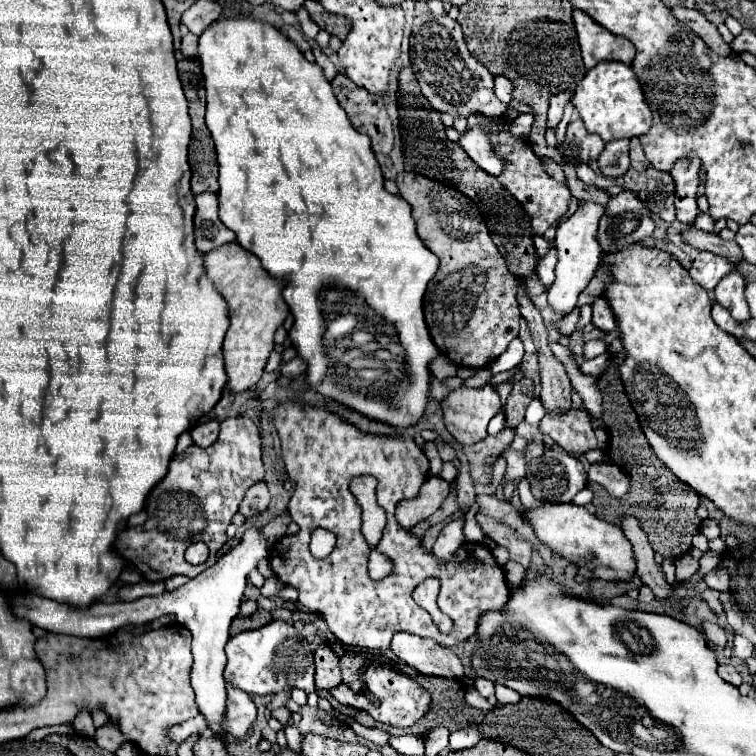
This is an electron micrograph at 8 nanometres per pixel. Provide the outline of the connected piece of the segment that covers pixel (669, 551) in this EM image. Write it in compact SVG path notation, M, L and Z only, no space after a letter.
M613 356L609 362L609 368L599 378L599 388L603 394L603 422L609 430L609 448L607 456L629 474L631 488L623 498L613 498L609 492L605 492L599 484L589 484L595 490L593 506L595 516L603 518L605 522L621 526L623 518L633 516L639 520L639 526L647 534L649 542L653 544L653 550L661 554L663 558L681 558L681 554L689 552L691 538L697 534L701 520L697 518L695 510L699 506L699 494L683 484L661 460L657 460L655 452L649 448L643 430L639 426L637 414L631 408L631 402L623 390L623 382L619 376L619 364L623 362L623 356Z

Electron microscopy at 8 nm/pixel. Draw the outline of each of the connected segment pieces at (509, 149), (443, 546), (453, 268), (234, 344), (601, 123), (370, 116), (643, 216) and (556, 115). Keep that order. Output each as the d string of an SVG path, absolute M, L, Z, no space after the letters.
M493 132L491 142L493 142L497 154L511 162L497 180L503 184L503 188L507 188L525 206L527 214L531 216L535 234L543 234L551 224L555 224L567 212L569 202L573 198L569 188L565 188L563 184L549 178L549 174L543 170L537 154L531 150L527 140L517 140L517 138L509 136L509 132Z
M455 518L441 530L437 542L433 544L433 550L441 560L449 560L453 552L463 544L463 540L465 540L463 538L463 518Z
M401 172L397 176L397 188L399 188L399 196L407 200L413 208L413 218L417 222L419 238L441 260L439 270L429 282L429 288L425 292L425 320L433 342L437 344L441 354L445 354L451 362L455 362L461 368L479 370L491 366L491 362L499 358L507 350L509 342L519 334L521 314L519 314L517 292L525 282L519 280L507 268L503 254L491 240L483 214L479 212L477 204L471 198L467 198L463 192L415 172Z
M229 242L221 248L213 248L205 256L205 274L217 286L219 294L225 298L229 308L229 330L223 340L223 358L227 372L227 388L239 394L259 382L269 352L273 350L275 330L283 324L289 308L281 296L283 284L267 274L259 258L237 242Z
M601 62L593 66L577 84L573 106L585 122L585 128L591 134L599 134L605 142L641 136L651 128L651 110L645 104L639 80L635 78L633 68L623 62Z
M331 80L333 94L347 112L351 124L371 138L373 152L389 154L393 148L393 124L381 96L357 88L351 80Z
M621 192L609 200L605 206L605 214L599 222L597 240L603 256L613 254L629 244L637 244L639 240L653 234L653 220L649 210L637 200L635 192Z
M559 92L557 96L551 98L549 102L549 112L547 112L547 128L557 128L561 116L563 116L563 106L571 100L571 92Z

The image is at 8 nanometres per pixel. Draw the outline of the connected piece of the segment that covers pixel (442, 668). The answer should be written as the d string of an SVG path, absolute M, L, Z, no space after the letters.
M397 632L397 636L393 636L391 652L399 660L403 660L411 668L415 668L427 676L461 680L465 674L461 658L453 650L449 650L429 638Z

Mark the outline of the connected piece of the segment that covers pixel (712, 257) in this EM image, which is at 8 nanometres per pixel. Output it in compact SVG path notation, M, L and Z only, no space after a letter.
M701 250L697 254L697 258L693 260L693 266L689 272L697 284L701 284L707 290L713 290L719 284L719 280L733 270L737 270L735 262L731 262L723 256L717 256L709 250Z

